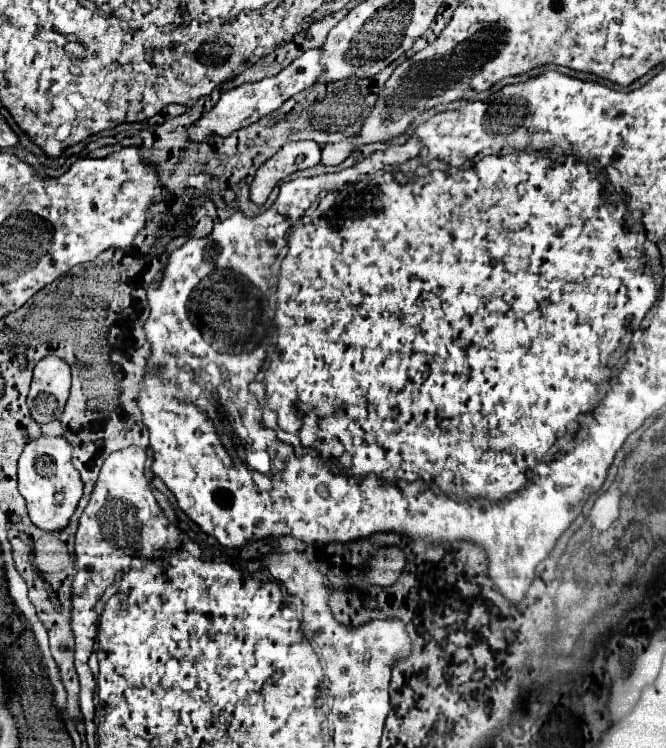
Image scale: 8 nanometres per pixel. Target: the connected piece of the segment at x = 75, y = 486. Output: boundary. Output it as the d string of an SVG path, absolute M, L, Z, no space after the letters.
M40 437L30 441L18 461L18 489L26 499L30 521L42 531L62 531L82 499L80 473L70 463L72 445L64 437Z

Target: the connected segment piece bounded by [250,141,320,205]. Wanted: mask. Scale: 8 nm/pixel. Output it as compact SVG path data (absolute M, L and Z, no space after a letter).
M314 141L286 143L274 157L270 157L256 173L250 185L250 201L264 205L276 183L284 177L314 167L320 163L320 147Z

